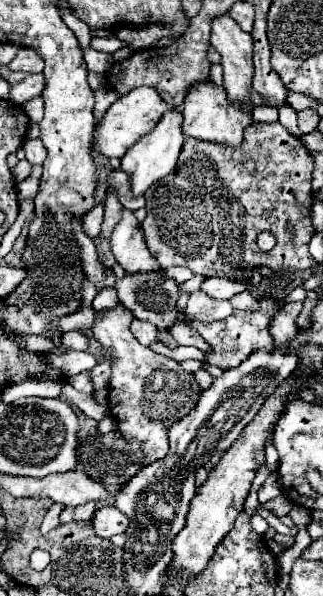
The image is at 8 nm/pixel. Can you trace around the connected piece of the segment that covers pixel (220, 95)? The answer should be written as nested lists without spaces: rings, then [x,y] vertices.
[[[210,81],[196,83],[188,89],[184,99],[184,133],[186,137],[194,137],[200,141],[216,141],[226,145],[238,145],[242,143],[244,127],[252,123],[252,115],[242,111],[234,101],[228,101],[226,91],[220,85],[214,85]]]

